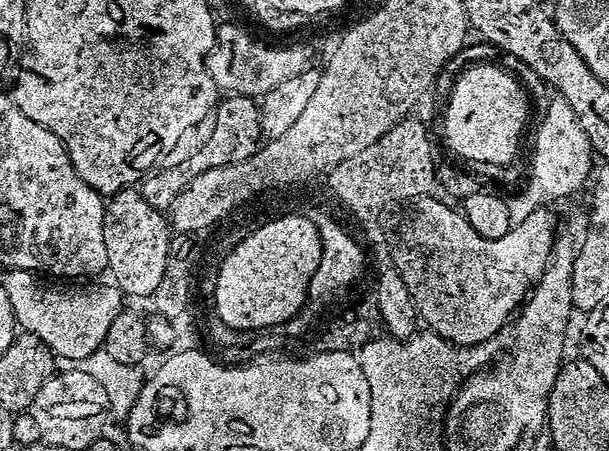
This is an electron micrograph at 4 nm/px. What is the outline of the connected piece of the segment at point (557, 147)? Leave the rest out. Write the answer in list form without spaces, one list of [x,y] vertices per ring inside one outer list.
[[[555,97],[552,100],[547,107],[547,116],[540,121],[539,128],[535,131],[535,152],[531,155],[529,171],[530,174],[531,171],[535,174],[535,179],[545,194],[559,199],[562,195],[571,195],[574,191],[581,190],[583,182],[592,178],[593,148],[573,109],[569,109],[569,105],[563,99]]]

